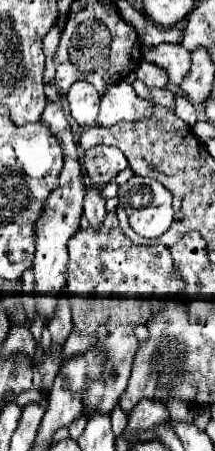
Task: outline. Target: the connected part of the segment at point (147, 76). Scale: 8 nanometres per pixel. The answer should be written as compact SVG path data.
M140 62L138 70L136 70L136 76L152 90L152 88L164 88L168 84L168 78L166 78L166 72L164 70L158 70L158 66L150 64L150 62Z

